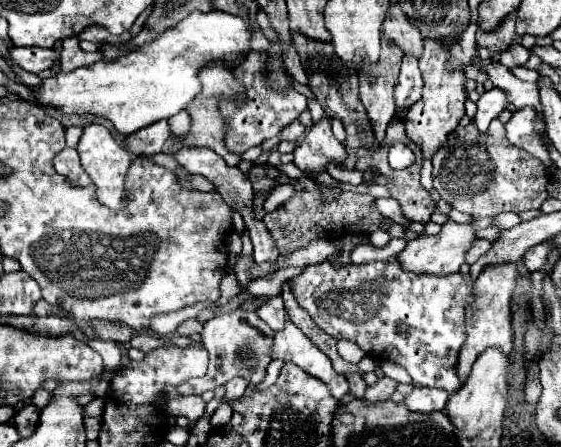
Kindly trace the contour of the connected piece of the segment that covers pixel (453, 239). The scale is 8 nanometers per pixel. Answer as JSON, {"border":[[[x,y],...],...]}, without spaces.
{"border":[[[447,220],[441,226],[441,232],[435,236],[419,236],[415,240],[409,240],[407,248],[397,256],[399,264],[411,272],[425,272],[425,274],[439,274],[447,276],[453,272],[459,272],[461,264],[465,262],[467,250],[473,246],[473,240],[477,240],[477,230],[473,224],[457,224],[453,220]]]}

